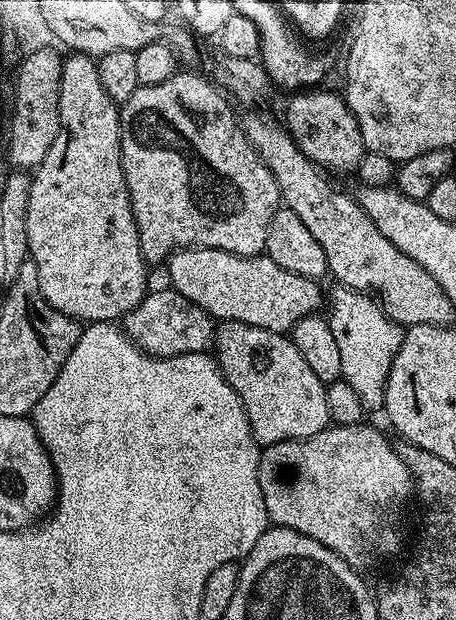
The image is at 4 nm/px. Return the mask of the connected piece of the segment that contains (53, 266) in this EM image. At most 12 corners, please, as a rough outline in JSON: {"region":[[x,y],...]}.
{"region":[[90,56],[61,64],[32,172],[43,297],[120,320],[150,286],[121,112]]}

